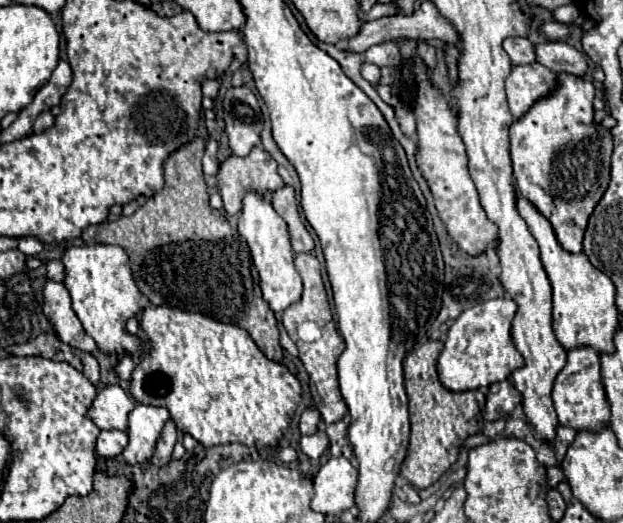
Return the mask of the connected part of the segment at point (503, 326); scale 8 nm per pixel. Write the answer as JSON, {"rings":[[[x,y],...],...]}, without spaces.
{"rings":[[[504,296],[504,298],[480,302],[478,306],[464,310],[456,318],[456,322],[450,326],[446,334],[446,342],[436,364],[444,388],[452,392],[486,388],[494,382],[506,380],[516,368],[524,364],[524,358],[514,348],[510,336],[514,314],[516,314],[516,302]]]}

